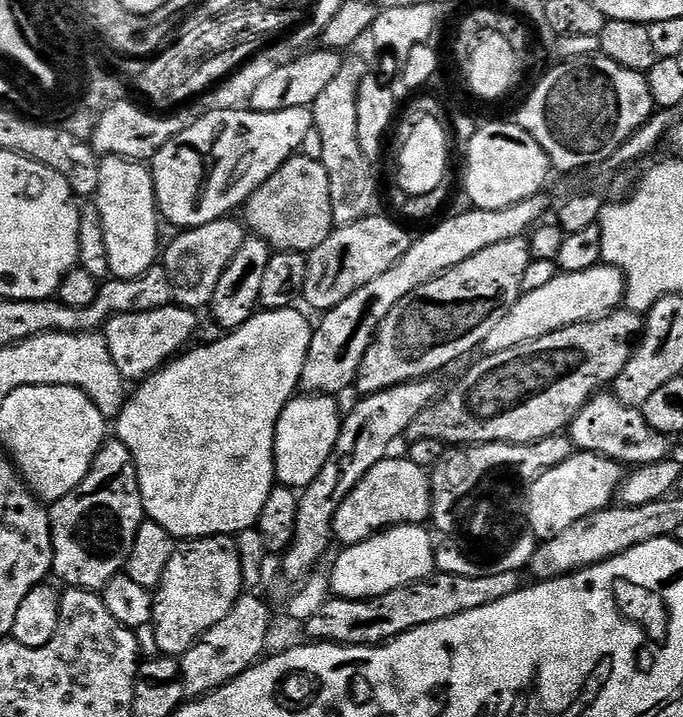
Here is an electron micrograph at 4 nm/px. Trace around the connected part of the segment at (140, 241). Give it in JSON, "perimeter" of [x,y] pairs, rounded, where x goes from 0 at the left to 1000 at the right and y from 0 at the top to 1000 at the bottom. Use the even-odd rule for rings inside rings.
{"perimeter":[[[176,218],[151,219],[138,283],[149,304],[149,326],[155,326],[155,360],[161,360],[163,384],[171,391],[195,391],[230,372],[231,291],[221,233],[215,227],[182,223]]]}

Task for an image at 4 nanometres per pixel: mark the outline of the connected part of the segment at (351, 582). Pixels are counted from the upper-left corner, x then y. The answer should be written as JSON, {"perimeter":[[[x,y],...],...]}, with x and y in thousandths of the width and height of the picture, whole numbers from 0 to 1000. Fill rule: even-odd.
{"perimeter":[[[581,734],[552,742],[527,759],[508,760],[486,792],[485,824],[501,837],[543,837],[548,831],[564,831],[571,823],[628,808],[638,791],[638,771],[624,738],[621,734]]]}

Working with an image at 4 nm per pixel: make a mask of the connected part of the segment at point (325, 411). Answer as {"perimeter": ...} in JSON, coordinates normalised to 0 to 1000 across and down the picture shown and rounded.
{"perimeter":[[[454,550],[442,555],[429,555],[410,570],[398,623],[403,668],[429,683],[444,683],[466,667],[466,656],[477,650],[477,639],[483,639],[495,616],[501,590],[501,575],[492,570],[493,559],[488,554]]]}

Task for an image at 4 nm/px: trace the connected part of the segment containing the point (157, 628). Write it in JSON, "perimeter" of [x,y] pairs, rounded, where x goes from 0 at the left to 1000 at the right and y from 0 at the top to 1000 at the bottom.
{"perimeter":[[[322,750],[283,753],[259,763],[243,784],[242,798],[225,826],[220,866],[231,908],[253,918],[268,915],[293,888],[325,868],[351,835],[359,819],[354,787],[347,766],[328,759],[332,757]]]}

